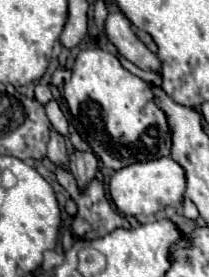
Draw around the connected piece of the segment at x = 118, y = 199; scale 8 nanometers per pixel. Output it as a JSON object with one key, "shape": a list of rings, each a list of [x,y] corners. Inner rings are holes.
{"shape":[[[157,158],[121,168],[109,182],[109,194],[125,216],[153,216],[167,206],[181,208],[185,194],[185,172],[173,158]]]}

